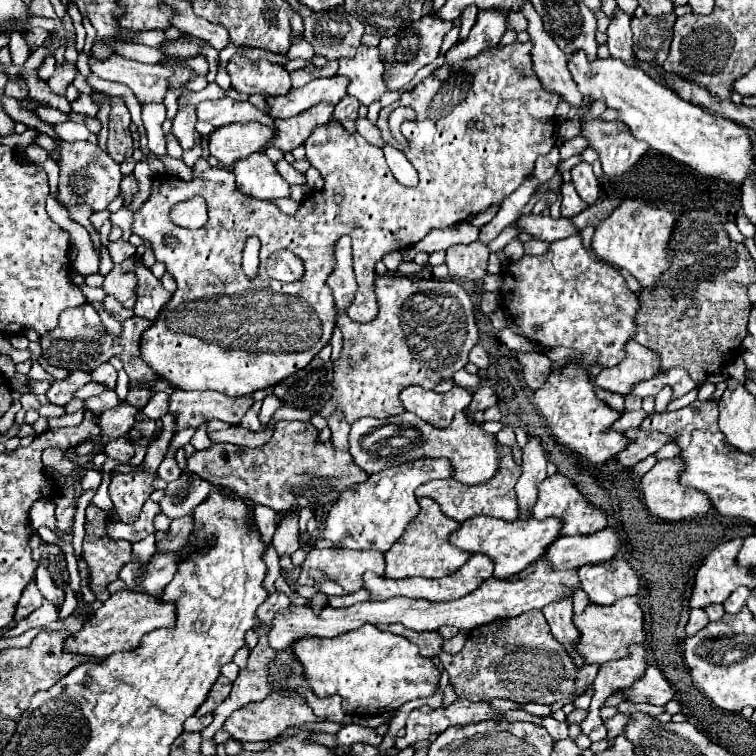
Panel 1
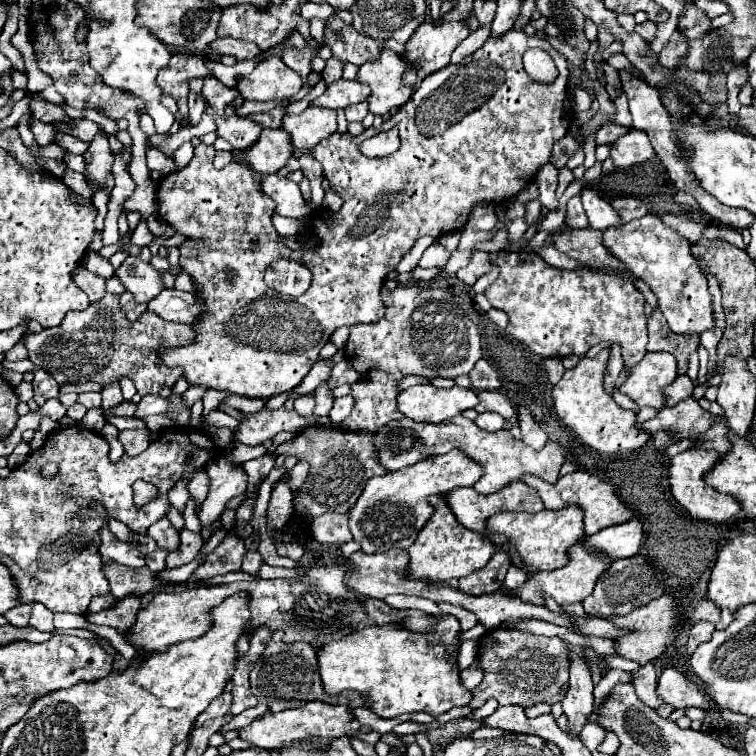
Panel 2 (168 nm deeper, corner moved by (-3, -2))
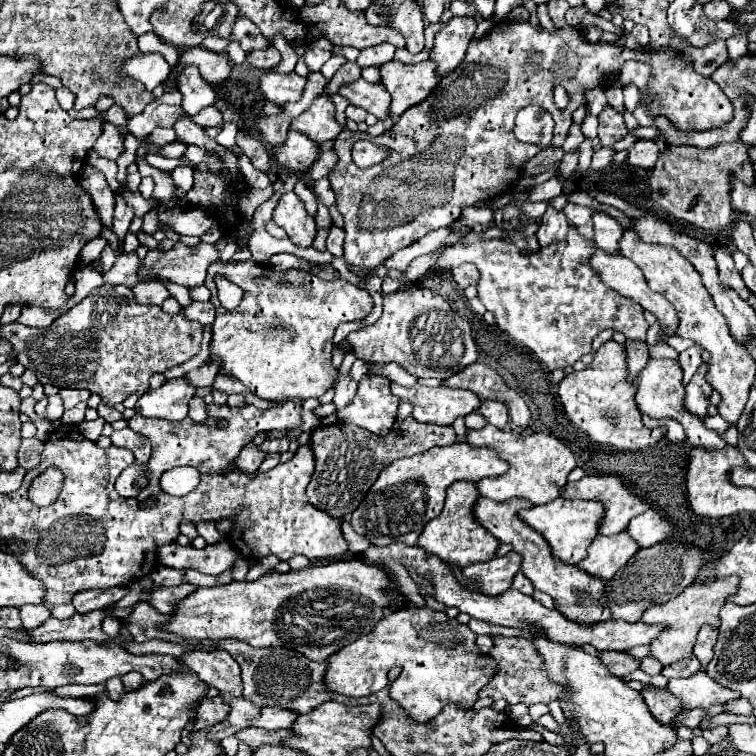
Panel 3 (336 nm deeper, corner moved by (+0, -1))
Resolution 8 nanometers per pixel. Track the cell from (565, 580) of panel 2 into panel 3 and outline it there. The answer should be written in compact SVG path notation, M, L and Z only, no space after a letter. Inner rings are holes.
M618 533L612 537L598 535L588 549L588 557L584 561L580 561L578 565L580 565L580 569L588 571L590 575L602 577L608 581L616 575L616 571L620 567L626 565L626 561L638 549L640 547L626 533Z

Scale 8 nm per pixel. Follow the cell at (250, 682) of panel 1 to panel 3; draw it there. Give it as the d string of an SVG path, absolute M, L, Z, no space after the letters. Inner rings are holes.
M188 651L182 655L182 663L190 667L198 675L198 679L204 681L208 687L216 687L224 703L230 703L230 699L242 695L240 667L230 653Z

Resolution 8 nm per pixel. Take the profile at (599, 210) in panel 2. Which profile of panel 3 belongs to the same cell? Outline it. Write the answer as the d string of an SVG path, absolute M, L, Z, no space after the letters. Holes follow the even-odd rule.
M596 211L592 219L594 219L594 233L596 233L594 235L596 247L600 247L602 251L606 251L610 255L616 255L620 251L618 241L624 233L622 225L614 217L610 217L606 213L600 213L600 211Z

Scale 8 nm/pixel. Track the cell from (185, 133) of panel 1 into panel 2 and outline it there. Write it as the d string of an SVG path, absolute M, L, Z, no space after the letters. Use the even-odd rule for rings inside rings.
M189 94L189 116L185 120L187 126L195 126L199 124L201 120L201 114L203 114L203 98L201 96L195 96L195 94Z

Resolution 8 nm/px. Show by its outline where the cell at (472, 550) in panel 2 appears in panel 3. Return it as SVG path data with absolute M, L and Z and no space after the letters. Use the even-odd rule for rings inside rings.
M456 481L446 491L446 503L438 517L428 521L424 531L418 537L418 547L422 547L428 553L438 555L448 565L468 567L472 563L490 561L496 555L496 549L500 547L500 541L488 533L482 525L478 525L474 517L474 505L478 501L480 493L476 493L476 483L472 481Z

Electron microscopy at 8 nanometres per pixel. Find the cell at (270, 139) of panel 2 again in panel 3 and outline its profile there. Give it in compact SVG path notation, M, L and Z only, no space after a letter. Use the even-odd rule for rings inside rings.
M288 131L288 139L282 147L274 149L276 155L276 163L288 171L294 173L302 173L308 171L320 157L318 145L304 133L296 133L296 131Z

